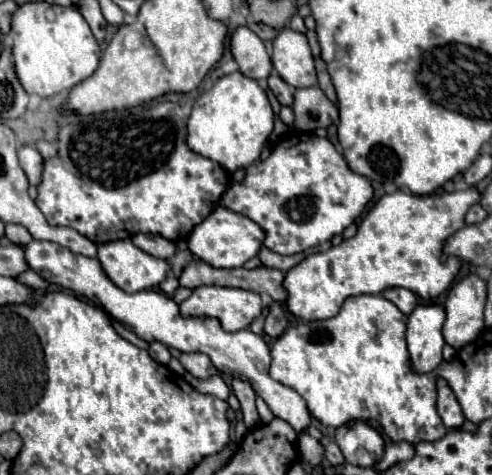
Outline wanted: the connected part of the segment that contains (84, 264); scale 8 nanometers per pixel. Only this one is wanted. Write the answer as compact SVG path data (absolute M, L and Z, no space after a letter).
M32 241L24 247L24 259L28 261L28 267L36 271L44 281L58 285L62 289L70 289L72 293L86 297L92 303L102 303L104 311L120 321L124 327L134 331L140 339L152 343L160 341L168 347L174 347L178 351L198 351L210 357L212 365L230 377L248 381L254 391L266 401L266 405L272 409L272 413L288 421L296 429L296 433L302 433L304 427L310 425L310 413L304 403L304 399L290 387L274 381L268 375L270 369L270 349L266 347L264 339L250 329L240 329L236 333L228 333L222 329L220 321L212 317L182 317L178 303L174 303L172 297L164 295L162 291L140 291L140 293L126 293L120 287L116 287L110 277L104 273L98 259L74 255L70 249L50 243L50 241Z

